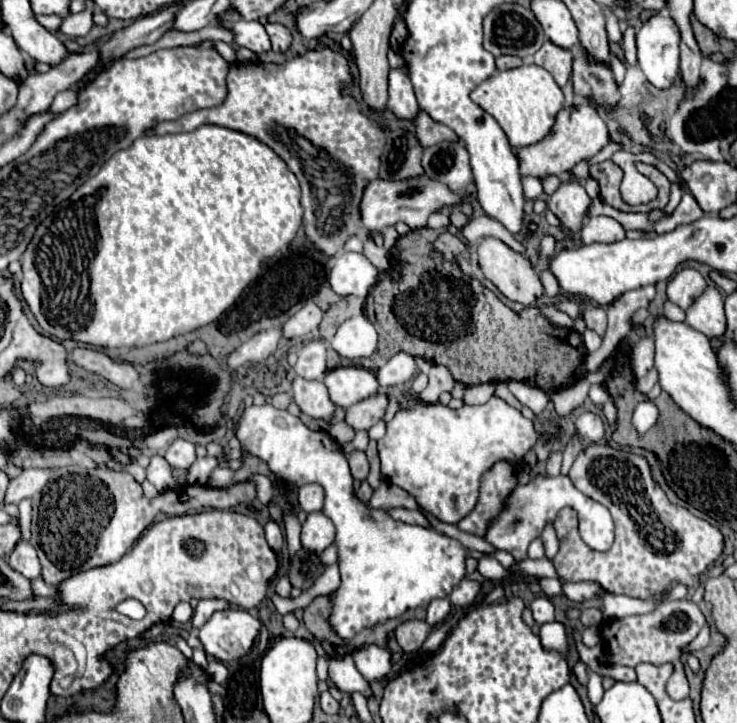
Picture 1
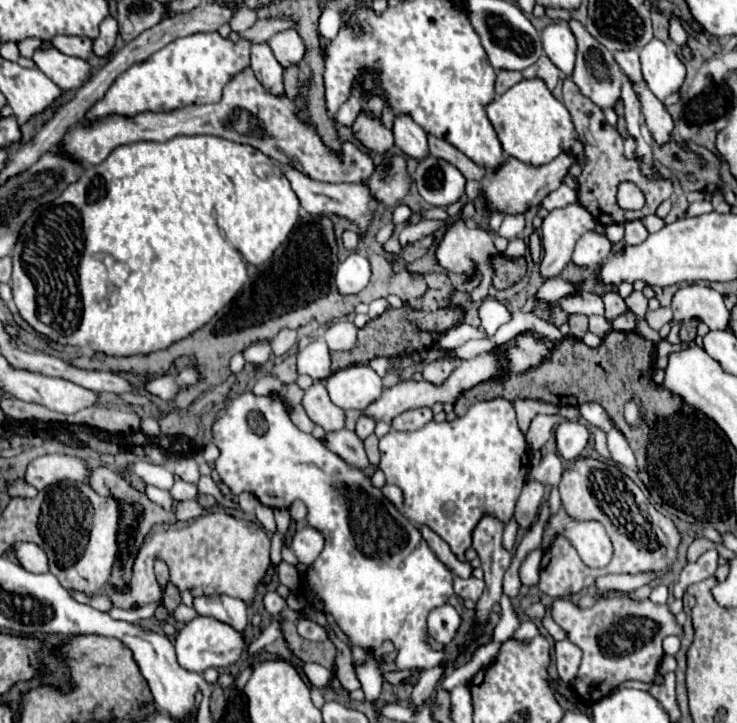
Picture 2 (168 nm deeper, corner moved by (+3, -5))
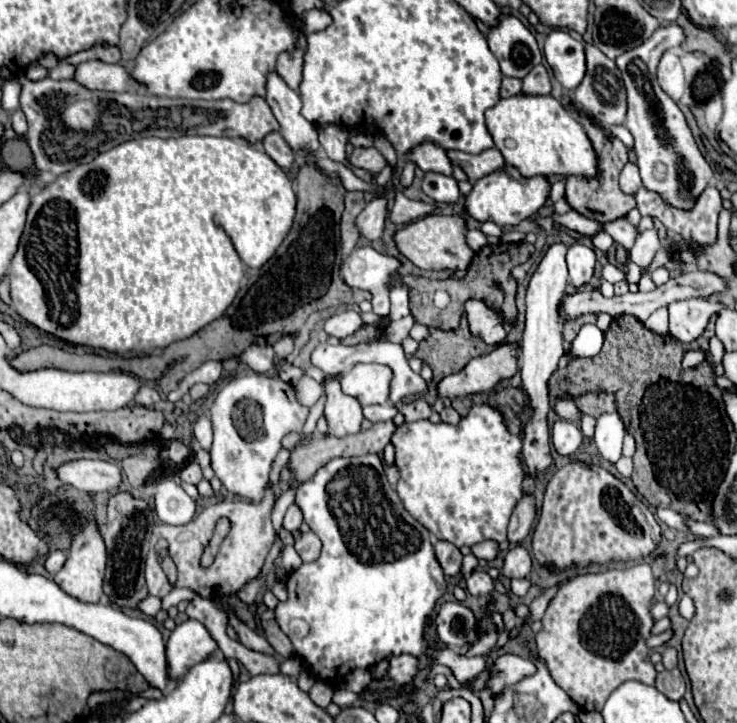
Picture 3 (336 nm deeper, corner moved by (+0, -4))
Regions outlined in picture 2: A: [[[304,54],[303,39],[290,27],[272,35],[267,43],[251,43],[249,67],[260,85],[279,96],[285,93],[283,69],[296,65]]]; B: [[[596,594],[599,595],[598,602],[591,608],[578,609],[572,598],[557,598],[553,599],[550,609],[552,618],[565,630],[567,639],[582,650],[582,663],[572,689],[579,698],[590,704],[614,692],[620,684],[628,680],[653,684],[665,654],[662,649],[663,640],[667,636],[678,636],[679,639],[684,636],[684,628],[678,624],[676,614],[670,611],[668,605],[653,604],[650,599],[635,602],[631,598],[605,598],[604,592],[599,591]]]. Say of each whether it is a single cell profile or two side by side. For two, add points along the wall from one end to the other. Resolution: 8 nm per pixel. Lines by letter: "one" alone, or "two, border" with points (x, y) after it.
A: two, border (267, 42), (273, 57), (283, 68)
B: one

